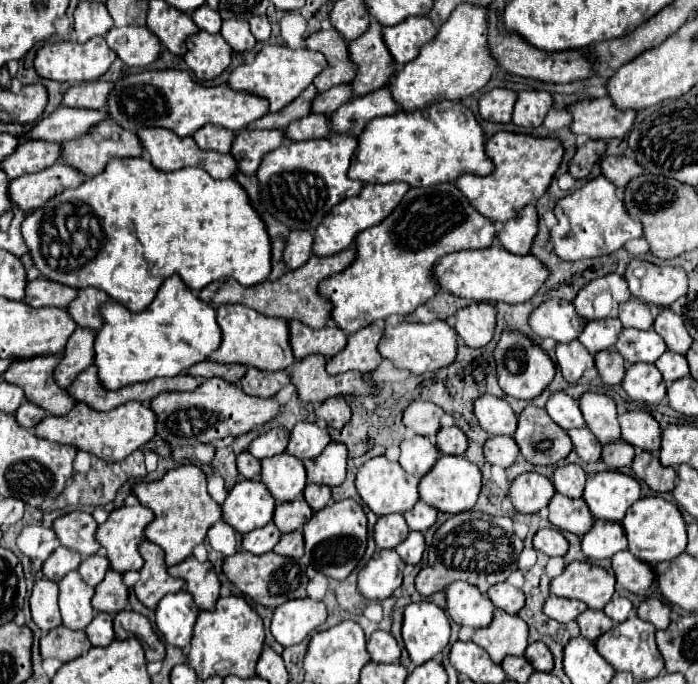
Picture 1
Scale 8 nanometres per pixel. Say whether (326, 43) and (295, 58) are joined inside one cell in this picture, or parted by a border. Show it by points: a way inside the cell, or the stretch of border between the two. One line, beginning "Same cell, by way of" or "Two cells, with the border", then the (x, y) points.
Two cells, with the border (305, 47), (306, 49), (320, 51), (320, 53), (323, 53), (327, 59), (327, 67), (319, 75), (316, 75), (313, 84)

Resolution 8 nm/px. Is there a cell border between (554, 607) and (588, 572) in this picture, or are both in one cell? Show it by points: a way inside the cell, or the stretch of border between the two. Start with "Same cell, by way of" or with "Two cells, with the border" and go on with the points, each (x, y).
Two cells, with the border (551, 594), (558, 597), (565, 597), (566, 599), (578, 599), (578, 601), (583, 601), (584, 603), (586, 603), (587, 608)

